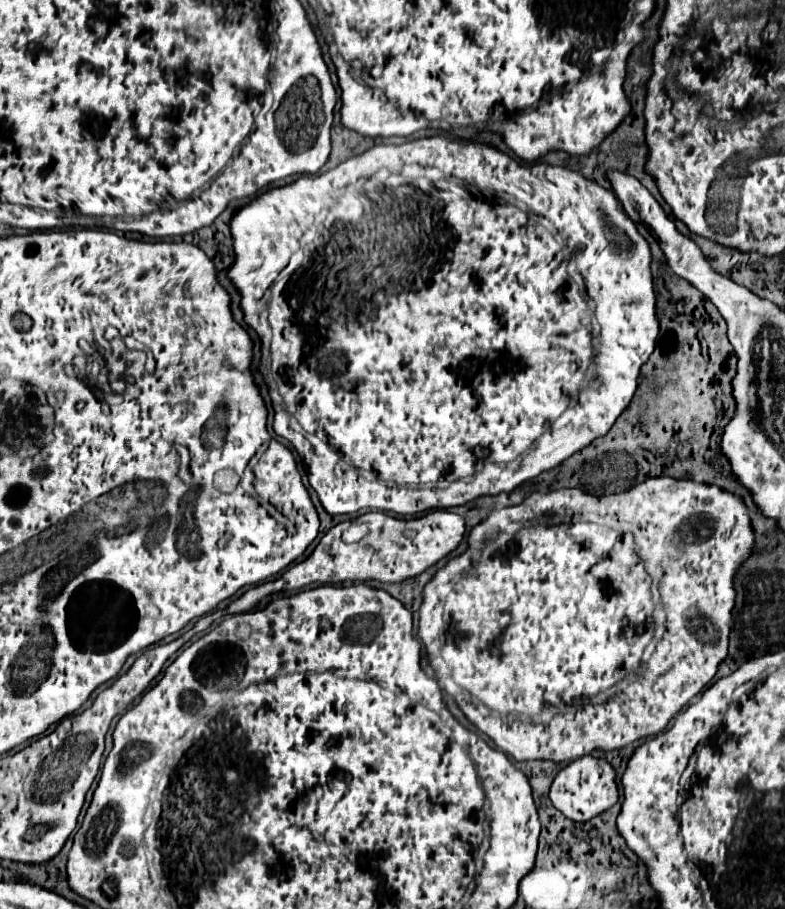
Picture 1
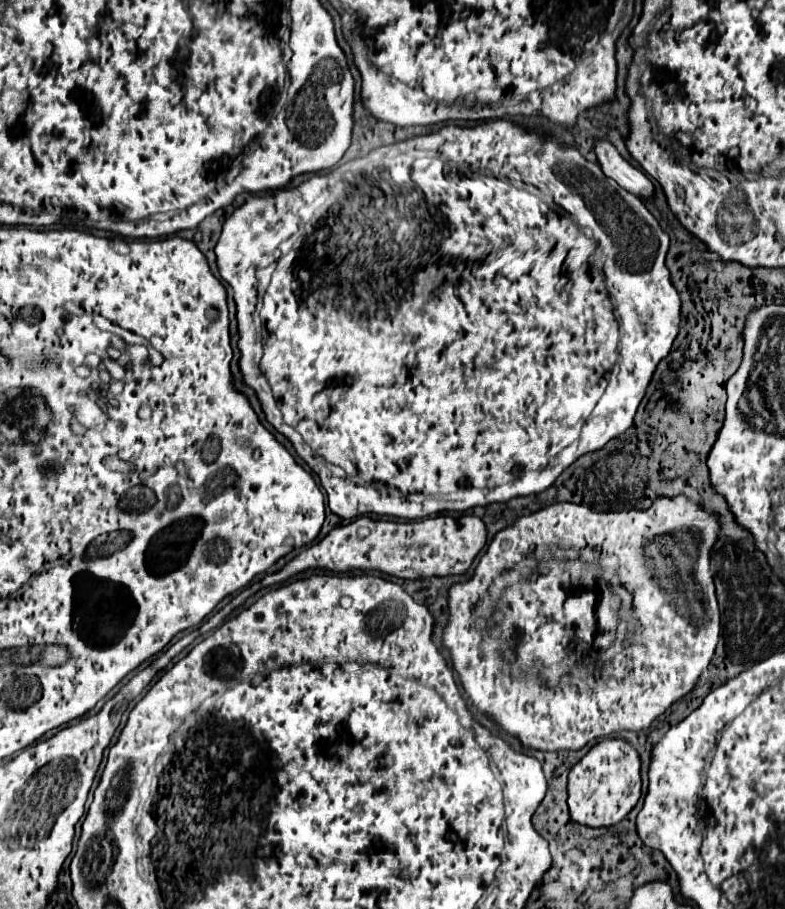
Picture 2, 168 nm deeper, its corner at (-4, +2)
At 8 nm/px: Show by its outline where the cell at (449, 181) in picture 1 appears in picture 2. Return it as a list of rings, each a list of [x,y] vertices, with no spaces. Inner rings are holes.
[[[495,120],[495,122],[487,122],[487,124],[481,124],[481,126],[475,126],[475,128],[461,127],[453,123],[445,124],[443,128],[439,130],[439,132],[425,134],[425,136],[415,136],[415,138],[411,138],[411,140],[395,142],[395,144],[389,144],[389,146],[379,146],[379,148],[371,150],[367,156],[353,158],[353,160],[349,160],[347,164],[333,168],[331,176],[327,176],[327,174],[325,174],[325,176],[313,174],[308,178],[308,180],[301,182],[301,184],[296,187],[281,188],[268,193],[262,192],[251,194],[247,197],[247,200],[245,200],[245,204],[243,204],[243,206],[239,206],[239,208],[235,208],[235,212],[233,212],[233,214],[231,214],[231,216],[229,216],[229,218],[223,222],[223,232],[221,232],[221,238],[219,238],[217,246],[215,246],[215,254],[217,254],[217,266],[219,266],[219,272],[221,272],[221,278],[229,282],[229,286],[233,288],[233,296],[235,296],[236,318],[240,334],[240,341],[238,342],[238,348],[241,354],[239,366],[241,367],[241,371],[244,374],[245,381],[248,386],[256,392],[258,399],[261,400],[261,406],[263,406],[263,410],[265,410],[265,416],[267,416],[269,424],[271,424],[271,426],[275,426],[275,430],[277,430],[277,432],[281,432],[285,438],[289,438],[289,440],[293,442],[293,446],[295,446],[297,454],[299,454],[299,456],[301,456],[301,458],[303,458],[303,460],[309,464],[309,468],[311,468],[311,470],[313,470],[313,472],[319,476],[319,482],[321,482],[321,486],[323,486],[323,488],[325,488],[325,492],[327,492],[327,502],[329,502],[329,508],[331,508],[331,510],[333,510],[337,516],[341,516],[341,518],[347,518],[347,520],[351,520],[351,518],[357,518],[357,516],[361,516],[361,514],[399,516],[399,518],[403,519],[407,518],[408,520],[418,520],[431,515],[433,516],[439,513],[445,513],[447,511],[453,512],[454,510],[456,512],[465,512],[470,509],[471,506],[489,504],[491,500],[495,500],[495,502],[507,502],[507,500],[511,500],[511,498],[515,498],[515,496],[529,496],[529,494],[539,494],[543,492],[545,488],[549,488],[549,486],[555,482],[555,478],[557,478],[557,476],[559,476],[559,474],[561,474],[561,472],[563,472],[567,466],[571,466],[571,464],[573,464],[573,462],[575,462],[579,456],[583,456],[583,454],[587,454],[587,452],[595,452],[595,450],[603,448],[603,446],[605,446],[609,440],[617,438],[617,436],[623,434],[623,432],[625,432],[625,430],[627,430],[631,424],[633,424],[638,406],[645,396],[645,390],[647,390],[647,386],[649,386],[649,382],[651,382],[651,376],[653,376],[653,372],[655,372],[655,366],[657,366],[657,364],[659,364],[659,362],[661,362],[661,360],[663,360],[663,358],[669,354],[669,350],[671,350],[671,344],[673,344],[673,340],[675,340],[675,336],[677,336],[677,332],[679,332],[679,308],[681,308],[681,298],[679,298],[679,294],[677,294],[675,286],[671,284],[671,278],[669,278],[669,269],[665,263],[669,246],[670,237],[667,236],[667,232],[665,232],[665,230],[661,230],[659,222],[657,222],[657,220],[655,220],[655,216],[653,216],[653,214],[647,210],[647,206],[645,206],[641,200],[637,200],[635,196],[627,194],[627,192],[625,192],[621,186],[617,186],[617,184],[615,184],[611,178],[607,178],[607,176],[601,172],[601,166],[599,166],[599,164],[587,162],[587,160],[585,160],[585,158],[583,158],[583,156],[577,152],[577,148],[571,148],[571,146],[565,146],[565,148],[563,148],[563,146],[555,144],[553,140],[547,140],[547,138],[543,138],[541,134],[525,132],[525,130],[517,128],[515,124],[511,124],[511,122],[507,122],[507,120]],[[415,144],[417,144],[417,146],[415,146]],[[515,182],[531,184],[533,188],[537,188],[537,190],[539,190],[539,194],[543,194],[545,198],[551,198],[553,202],[549,204],[549,202],[541,200],[539,196],[535,196],[535,194],[531,194],[531,192],[523,192],[519,186],[515,186]],[[487,194],[489,194],[489,196],[487,196]],[[613,198],[621,198],[621,202],[613,202],[613,206],[611,206],[611,200],[613,200]],[[587,200],[589,200],[589,202],[587,202]],[[599,200],[609,200],[609,206],[607,206],[607,202],[603,204],[603,212],[601,212],[603,216],[599,216],[599,214],[593,210],[593,204],[591,204],[591,202],[599,202]],[[301,206],[307,206],[307,208],[311,208],[311,216],[307,216],[305,230],[299,234],[299,248],[293,248],[289,254],[283,254],[283,256],[281,256],[279,244],[281,244],[281,242],[285,242],[285,240],[287,240],[287,236],[293,236],[293,232],[297,232],[297,228],[299,228],[299,210],[301,210]],[[611,208],[619,208],[619,212],[613,212]],[[569,212],[571,212],[571,214],[569,214]],[[605,214],[619,214],[619,216],[621,216],[621,214],[633,214],[633,216],[639,216],[639,220],[641,220],[641,230],[637,228],[637,224],[633,224],[633,228],[631,228],[629,232],[625,232],[625,228],[619,228],[619,242],[615,242],[615,238],[611,238],[611,228],[609,228],[609,226],[603,222],[603,220],[607,220],[607,218],[605,218]],[[571,216],[573,216],[575,220],[571,220]],[[593,218],[595,218],[595,220],[593,220]],[[575,222],[577,222],[579,226],[577,226]],[[579,228],[591,228],[591,230],[593,230],[593,238],[611,238],[611,244],[609,244],[609,246],[603,246],[603,256],[601,256],[601,260],[603,260],[603,268],[625,268],[625,264],[647,264],[647,272],[645,272],[645,274],[639,274],[639,272],[623,270],[612,271],[612,274],[606,273],[606,286],[609,288],[608,296],[607,288],[599,290],[599,284],[593,284],[593,278],[589,276],[589,256],[593,254],[597,248],[597,245],[595,242],[593,242],[593,240],[585,238],[585,236],[581,234],[581,230],[579,230]],[[603,230],[605,230],[605,232],[603,232]],[[617,248],[619,248],[619,250],[617,250]],[[481,250],[483,250],[483,252],[481,252]],[[653,252],[655,252],[655,254],[653,254]],[[657,252],[659,252],[659,254],[657,254]],[[485,254],[487,254],[487,256],[485,256]],[[645,256],[649,256],[649,258],[645,260]],[[341,258],[343,258],[343,260],[341,260]],[[473,258],[475,258],[475,262],[473,262]],[[641,258],[643,258],[643,260],[641,260]],[[277,260],[279,260],[279,262],[277,262]],[[273,262],[277,262],[277,268],[275,268],[276,263]],[[265,266],[268,267],[265,268]],[[477,272],[479,272],[479,274],[477,274]],[[272,274],[273,278],[271,278]],[[270,281],[271,284],[269,284]],[[266,290],[267,294],[265,294]],[[313,300],[315,300],[315,302],[313,302]],[[609,300],[611,302],[609,302]],[[611,304],[613,304],[613,308],[611,308]],[[260,310],[261,319],[259,316]],[[315,310],[317,310],[317,314],[313,314]],[[613,312],[615,312],[615,316],[619,316],[619,322],[617,322],[617,318],[613,316]],[[317,316],[319,316],[319,318],[317,318]],[[261,320],[263,320],[263,323]],[[262,328],[263,346],[261,343],[261,335],[258,334]],[[619,328],[621,328],[621,348],[619,348],[619,360],[617,360]],[[262,353],[263,358],[261,358]],[[260,358],[261,370],[263,370],[263,374],[258,369],[258,362]],[[615,360],[617,360],[617,364],[613,366],[613,364],[615,364]],[[373,362],[375,362],[375,364],[373,364]],[[369,364],[371,364],[371,366],[369,366]],[[611,366],[613,366],[612,369]],[[253,374],[254,376],[256,375],[255,378],[248,378],[253,377]],[[265,376],[269,378],[269,384],[271,384],[271,388],[273,388],[273,394]],[[273,396],[275,396],[275,398],[273,398]],[[275,400],[277,400],[279,408],[277,408]],[[279,410],[283,412],[283,418],[279,416]],[[591,410],[593,410],[593,412],[591,412]],[[283,420],[285,420],[287,424],[285,424]],[[327,422],[329,422],[329,424],[327,424]],[[289,424],[291,424],[293,428],[291,428]],[[327,426],[329,426],[329,428],[327,428]],[[323,428],[325,428],[327,432],[325,432]],[[295,430],[297,430],[297,432],[299,432],[303,438],[301,438],[301,436],[299,436]],[[303,440],[305,440],[305,442],[307,442],[311,448],[309,448],[307,444],[303,444]],[[557,454],[559,454],[559,456],[557,456]],[[553,456],[555,456],[555,460],[551,460]],[[549,460],[551,460],[551,464],[549,464]],[[387,488],[395,488],[395,490],[399,490],[399,492],[385,492]],[[455,490],[459,490],[459,498],[457,498],[457,500],[455,500],[453,496],[433,496],[433,494],[451,494],[451,492],[455,492]],[[479,490],[481,490],[481,492],[479,492]],[[419,494],[423,496],[423,500],[415,500],[415,496],[419,496]]]

